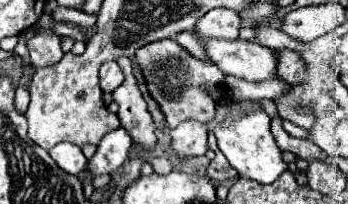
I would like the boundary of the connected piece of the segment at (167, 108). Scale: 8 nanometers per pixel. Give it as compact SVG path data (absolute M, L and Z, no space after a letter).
M163 39L149 43L147 47L141 47L135 53L137 63L143 69L143 75L147 79L147 87L153 95L153 99L161 105L161 111L165 113L165 119L169 127L177 127L183 119L199 119L209 121L215 117L215 101L203 91L203 85L219 87L223 83L225 73L215 69L215 65L205 65L199 59L193 59L185 49L181 49L173 39Z

